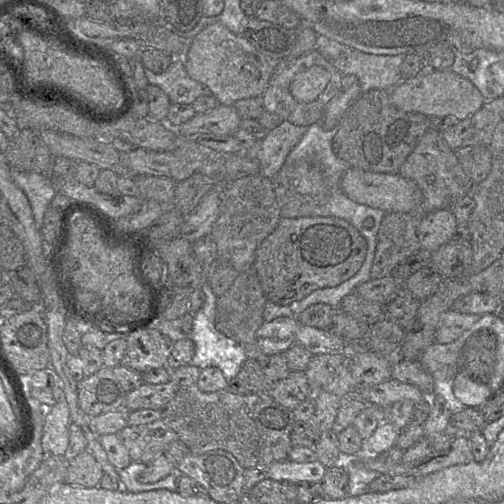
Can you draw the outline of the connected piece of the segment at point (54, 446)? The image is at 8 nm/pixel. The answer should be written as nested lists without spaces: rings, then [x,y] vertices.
[[[63,392],[63,399],[59,400],[59,402],[56,403],[54,406],[49,407],[49,412],[44,418],[44,425],[41,436],[41,446],[44,452],[44,458],[45,456],[58,456],[65,454],[69,445],[69,431],[68,431],[69,424],[70,424],[70,412],[68,404],[64,398],[64,392]]]

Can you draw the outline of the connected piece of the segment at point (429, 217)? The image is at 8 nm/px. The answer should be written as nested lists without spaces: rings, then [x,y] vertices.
[[[439,209],[423,216],[417,229],[421,248],[434,252],[449,243],[457,225],[451,209]]]

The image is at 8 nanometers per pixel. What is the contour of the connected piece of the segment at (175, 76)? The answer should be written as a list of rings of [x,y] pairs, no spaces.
[[[184,55],[174,58],[170,67],[162,74],[155,74],[144,68],[149,85],[161,88],[171,104],[192,105],[200,96],[212,95],[203,84],[193,80],[187,73]]]

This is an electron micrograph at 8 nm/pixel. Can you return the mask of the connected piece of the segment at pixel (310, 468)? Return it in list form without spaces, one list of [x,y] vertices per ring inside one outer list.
[[[286,459],[272,463],[265,468],[266,478],[277,481],[289,481],[291,483],[320,483],[327,469],[319,462],[298,463]]]

